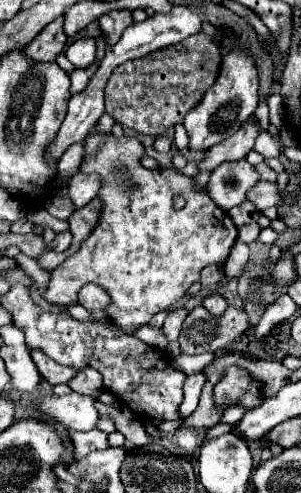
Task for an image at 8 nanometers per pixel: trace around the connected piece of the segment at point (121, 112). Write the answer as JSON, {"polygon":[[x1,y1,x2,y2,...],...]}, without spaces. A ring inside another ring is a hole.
{"polygon":[[201,31,173,47,163,47,161,51,119,65,105,87,105,109,117,123,139,135,163,135,169,127,183,123,185,115,215,83,219,63,221,47]]}

